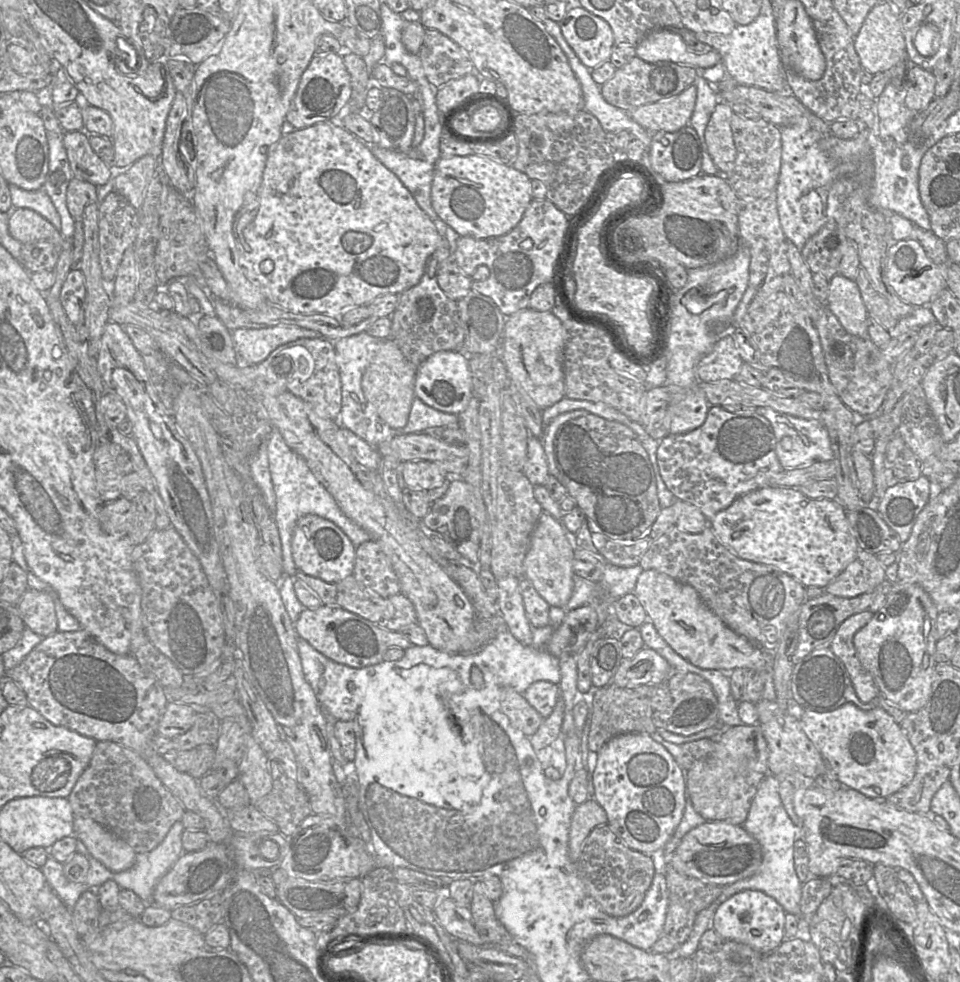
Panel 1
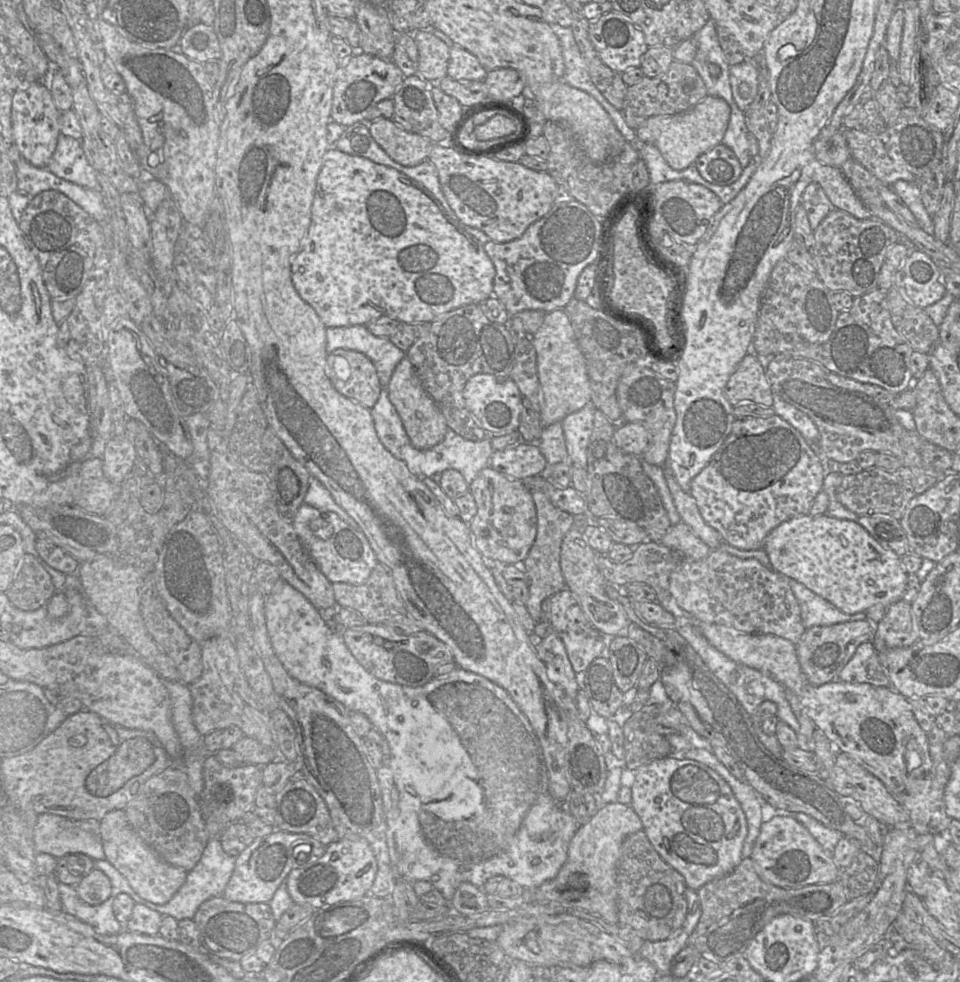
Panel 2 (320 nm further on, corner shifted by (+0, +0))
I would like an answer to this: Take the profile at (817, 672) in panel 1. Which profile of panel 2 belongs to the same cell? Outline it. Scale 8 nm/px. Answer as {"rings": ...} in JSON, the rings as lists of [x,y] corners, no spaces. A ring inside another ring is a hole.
{"rings":[[[864,642],[858,646],[852,658],[840,671],[837,680],[847,683],[868,683],[886,688],[892,686],[871,642]]]}

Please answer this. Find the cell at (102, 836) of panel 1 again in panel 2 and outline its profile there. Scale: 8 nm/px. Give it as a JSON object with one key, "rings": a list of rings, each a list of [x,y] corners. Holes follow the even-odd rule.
{"rings":[[[124,810],[110,811],[99,822],[105,860],[125,877],[142,899],[156,905],[168,903],[185,883],[187,872],[165,862],[146,844],[131,827]]]}

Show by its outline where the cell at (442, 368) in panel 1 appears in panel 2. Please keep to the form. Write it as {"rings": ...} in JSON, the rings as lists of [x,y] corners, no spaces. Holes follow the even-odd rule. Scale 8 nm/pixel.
{"rings":[[[479,373],[468,379],[463,389],[465,404],[488,435],[506,435],[516,431],[522,410],[522,394],[510,378]]]}

